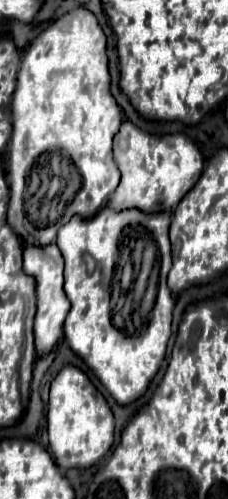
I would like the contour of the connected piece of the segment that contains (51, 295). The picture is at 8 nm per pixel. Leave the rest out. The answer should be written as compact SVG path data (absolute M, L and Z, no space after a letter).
M55 244L27 246L23 250L23 270L37 280L37 316L35 316L35 348L37 354L49 352L63 338L63 320L71 308L63 292L63 256Z

